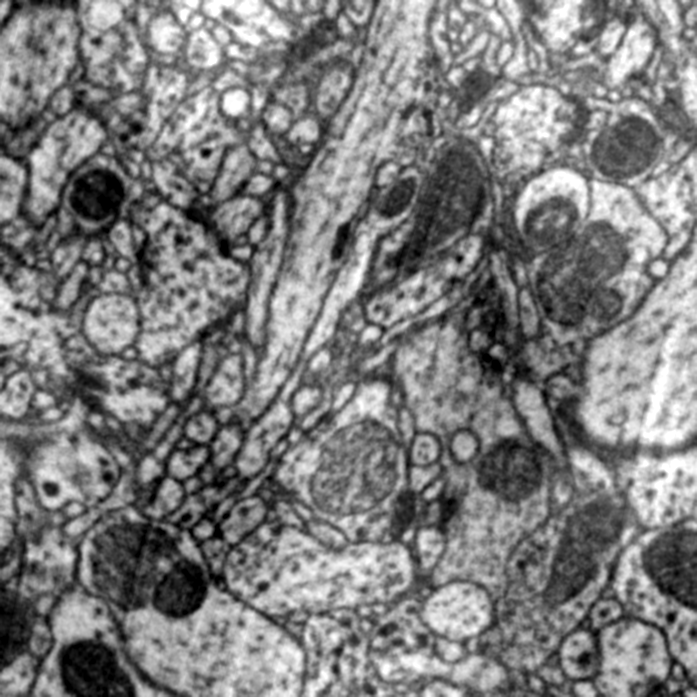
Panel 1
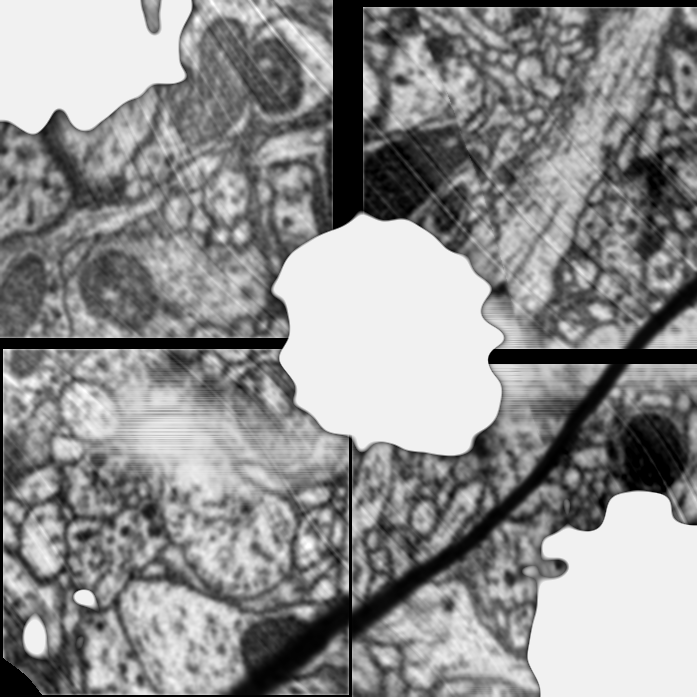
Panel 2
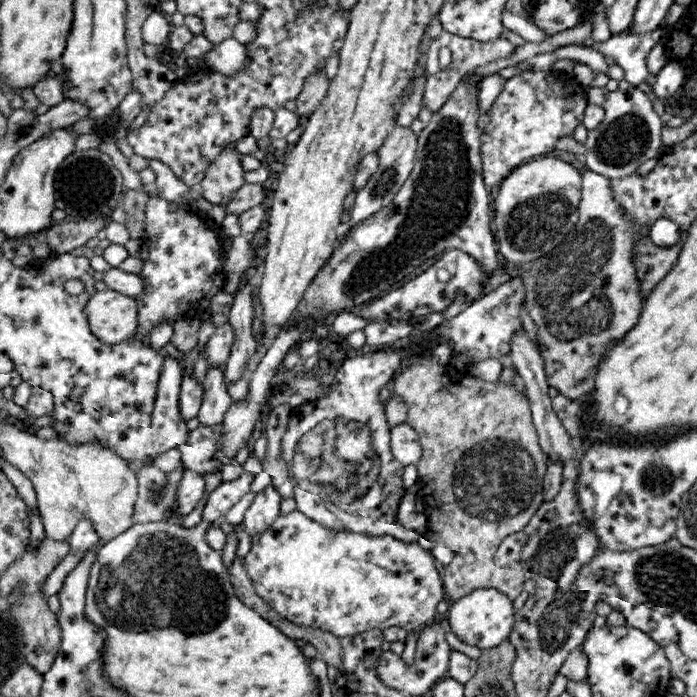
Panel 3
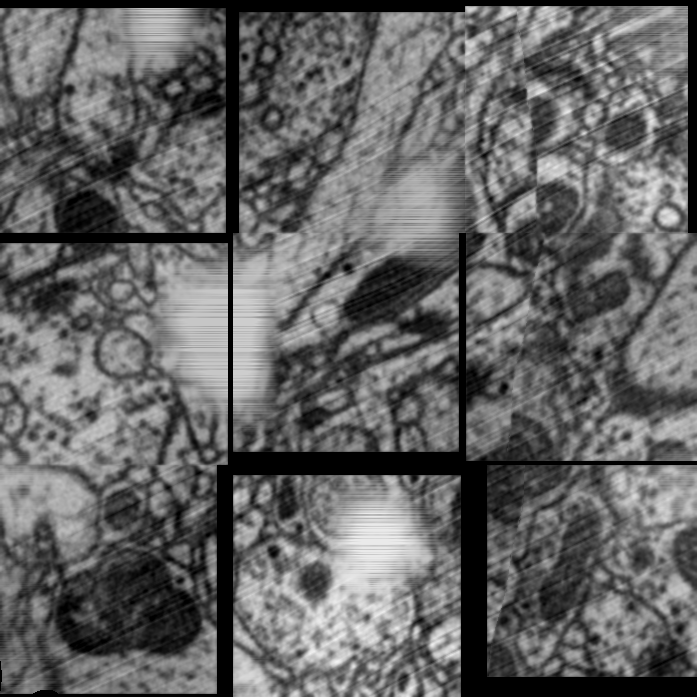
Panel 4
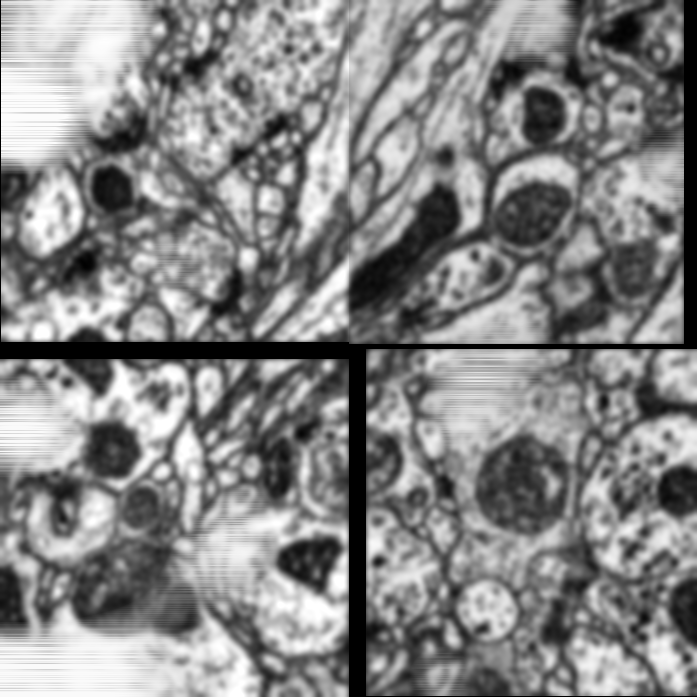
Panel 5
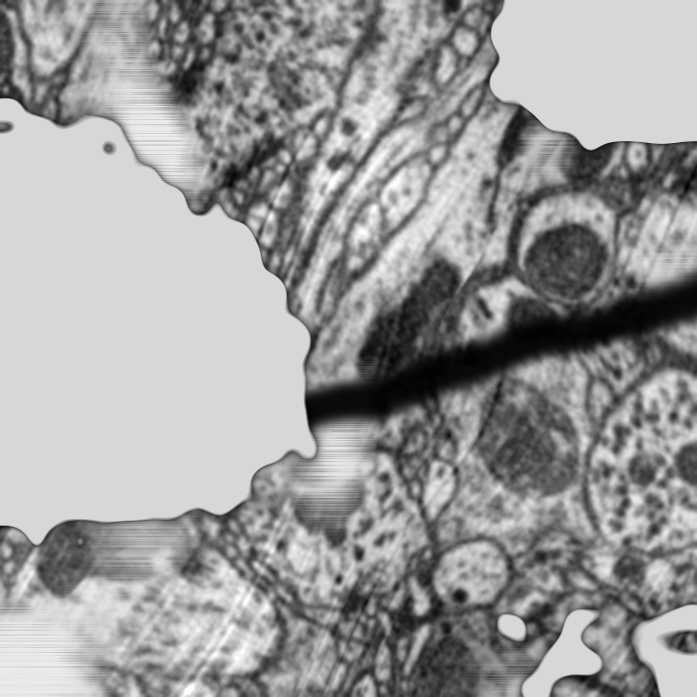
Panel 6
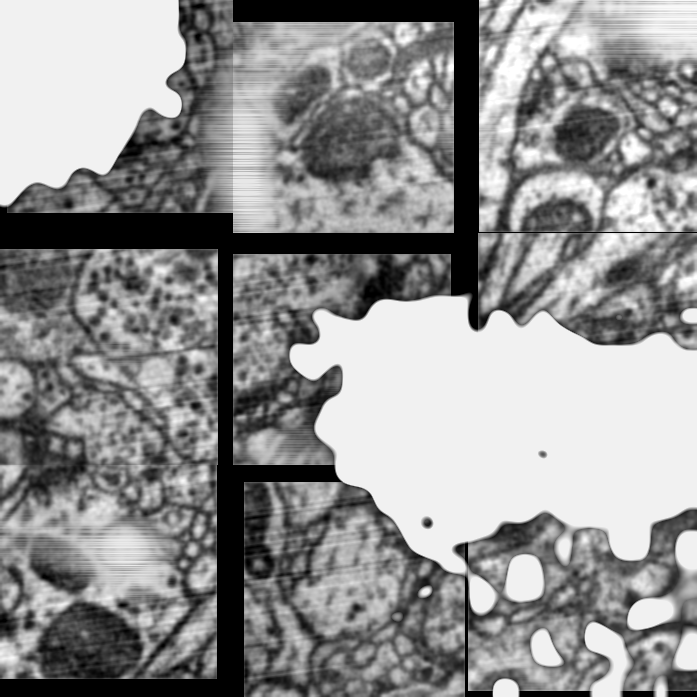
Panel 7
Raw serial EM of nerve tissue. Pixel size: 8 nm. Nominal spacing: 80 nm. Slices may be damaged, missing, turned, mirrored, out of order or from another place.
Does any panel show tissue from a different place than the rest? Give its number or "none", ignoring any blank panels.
none

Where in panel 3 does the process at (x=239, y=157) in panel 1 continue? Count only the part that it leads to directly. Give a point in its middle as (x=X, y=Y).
(x=226, y=176)

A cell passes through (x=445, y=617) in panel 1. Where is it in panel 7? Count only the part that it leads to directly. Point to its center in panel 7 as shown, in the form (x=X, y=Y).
(x=3, y=391)

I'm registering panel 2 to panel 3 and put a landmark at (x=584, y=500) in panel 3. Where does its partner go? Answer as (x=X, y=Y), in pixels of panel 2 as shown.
(x=44, y=236)

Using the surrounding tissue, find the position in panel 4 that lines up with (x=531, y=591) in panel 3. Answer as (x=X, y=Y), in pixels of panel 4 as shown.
(x=534, y=554)

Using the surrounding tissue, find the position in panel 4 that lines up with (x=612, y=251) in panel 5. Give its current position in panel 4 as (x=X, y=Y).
(x=627, y=238)

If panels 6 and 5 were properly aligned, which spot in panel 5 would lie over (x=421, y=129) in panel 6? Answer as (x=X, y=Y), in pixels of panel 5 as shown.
(x=409, y=82)

